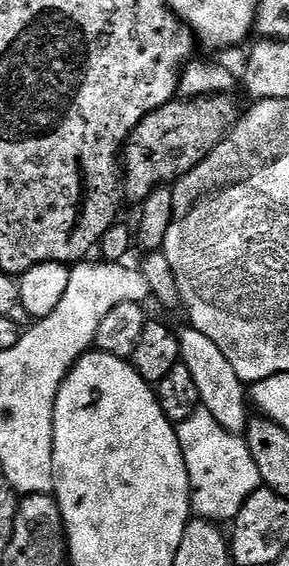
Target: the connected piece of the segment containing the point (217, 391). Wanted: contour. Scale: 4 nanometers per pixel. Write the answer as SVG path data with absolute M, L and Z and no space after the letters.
M187 325L185 329L177 331L178 341L182 344L181 361L196 379L196 388L200 391L201 409L212 412L212 416L216 416L220 426L228 432L239 436L245 435L252 417L247 383L242 382L240 376L236 376L236 371L233 370L232 364L228 364L224 352L220 352L220 348L216 348L216 343L208 340L204 332L200 332L192 325Z

